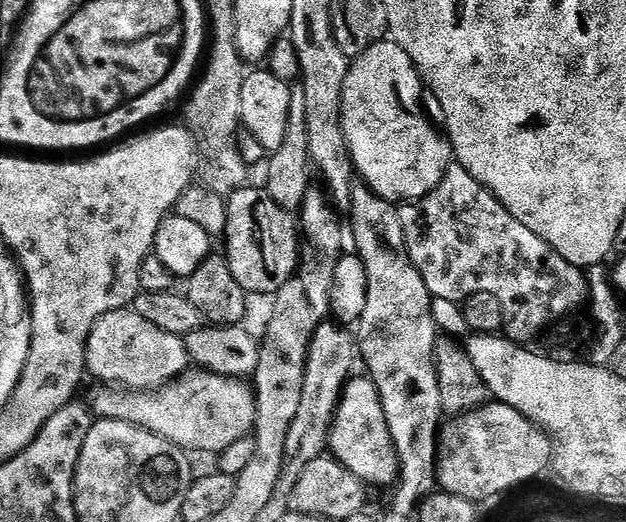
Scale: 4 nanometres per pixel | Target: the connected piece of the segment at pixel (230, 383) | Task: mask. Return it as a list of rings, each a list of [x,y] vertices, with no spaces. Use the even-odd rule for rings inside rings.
[[[186,371],[154,389],[119,387],[114,383],[95,384],[93,416],[139,425],[191,454],[221,455],[237,441],[249,438],[255,432],[258,419],[255,390],[237,377],[225,377],[207,371],[192,372]]]

